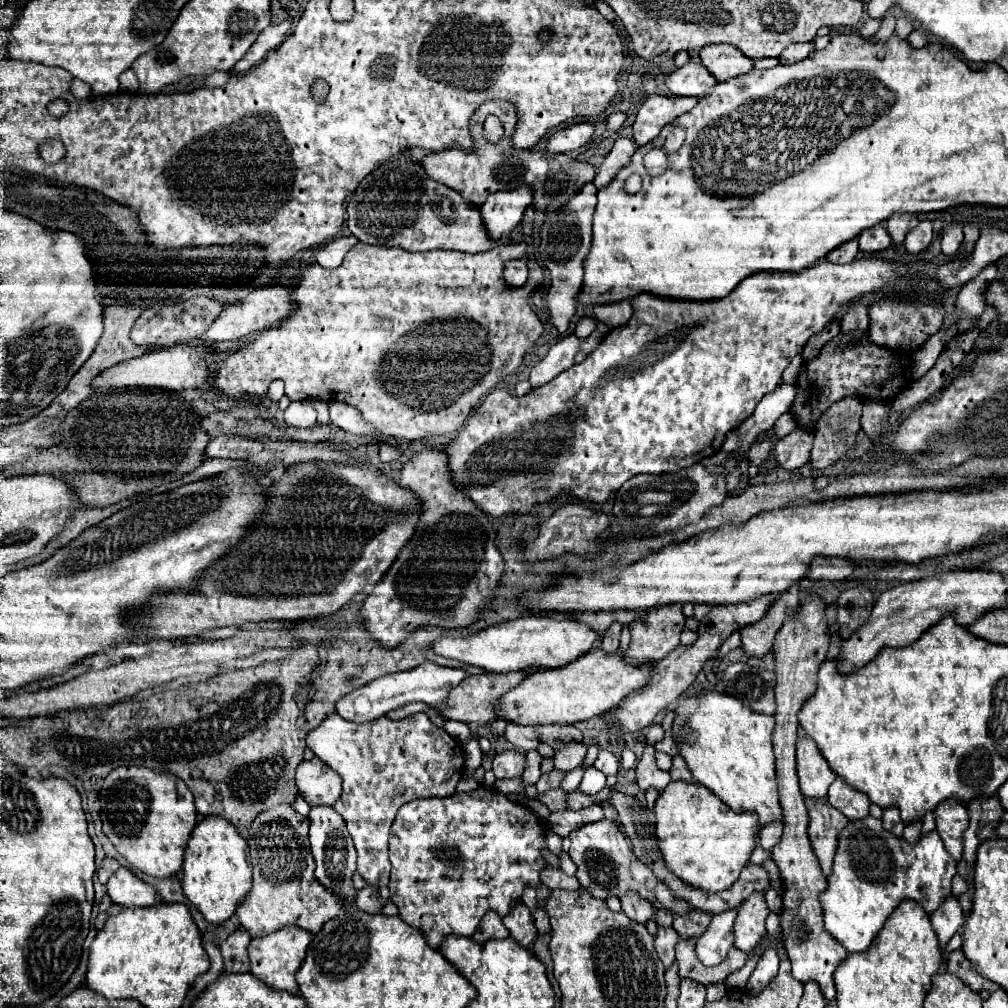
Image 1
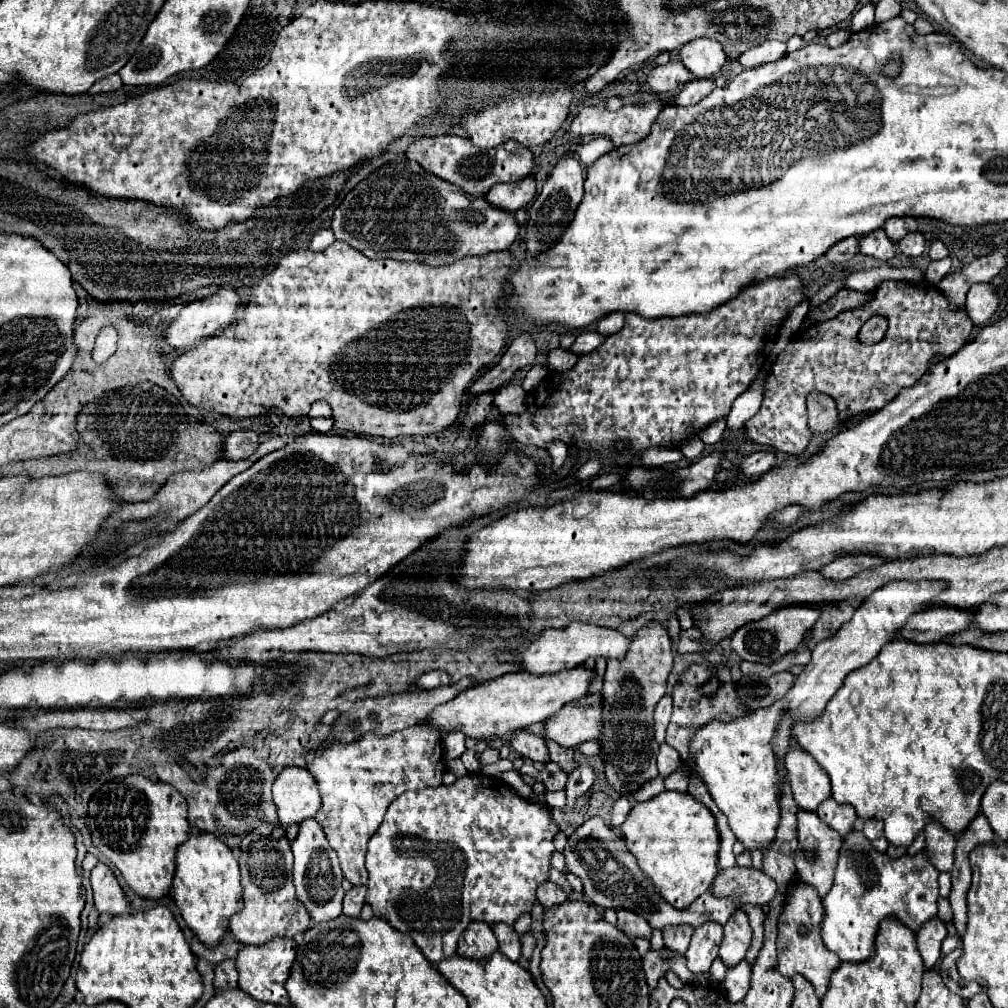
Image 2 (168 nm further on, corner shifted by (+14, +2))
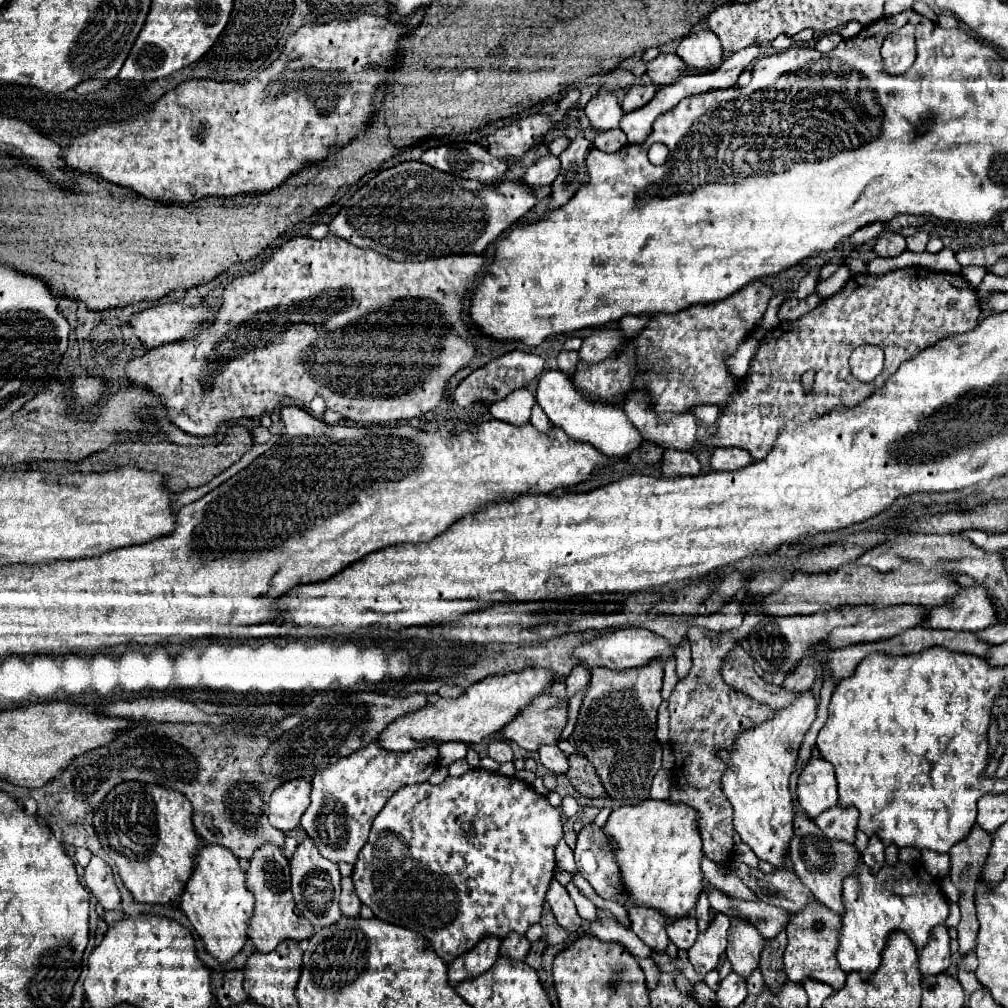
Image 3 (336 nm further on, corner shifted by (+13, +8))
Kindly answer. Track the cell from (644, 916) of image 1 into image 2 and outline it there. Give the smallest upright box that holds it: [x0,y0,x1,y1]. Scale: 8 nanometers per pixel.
[616,910,652,938]

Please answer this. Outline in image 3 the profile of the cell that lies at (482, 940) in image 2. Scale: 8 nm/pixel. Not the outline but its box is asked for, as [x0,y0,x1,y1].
[449,938,499,988]

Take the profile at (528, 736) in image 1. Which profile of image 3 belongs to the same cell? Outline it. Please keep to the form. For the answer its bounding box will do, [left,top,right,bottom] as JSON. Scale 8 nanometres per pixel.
[539,746,569,776]

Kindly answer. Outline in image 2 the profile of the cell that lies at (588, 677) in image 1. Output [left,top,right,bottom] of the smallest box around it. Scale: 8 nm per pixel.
[428,666,596,740]

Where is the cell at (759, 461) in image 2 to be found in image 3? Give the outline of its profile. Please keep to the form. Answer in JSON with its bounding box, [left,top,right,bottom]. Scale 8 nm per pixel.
[709,448,753,470]

